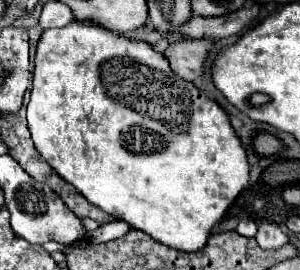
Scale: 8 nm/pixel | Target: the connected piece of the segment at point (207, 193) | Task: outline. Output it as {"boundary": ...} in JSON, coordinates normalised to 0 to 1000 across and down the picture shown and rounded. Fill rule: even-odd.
{"boundary":[[[243,81],[217,104],[157,111],[123,156],[123,200],[117,200],[117,267],[110,267],[110,326],[103,326],[103,370],[90,385],[90,452],[97,481],[117,526],[117,548],[143,578],[143,593],[230,681],[243,681],[310,763],[330,763],[343,785],[390,800],[390,815],[423,822],[437,844],[483,859],[497,881],[523,889],[530,904],[550,904],[563,919],[603,926],[603,933],[663,933],[663,919],[683,919],[697,896],[697,874],[710,867],[710,844],[730,837],[750,807],[763,770],[783,756],[803,711],[830,696],[830,593],[823,563],[790,511],[763,422],[703,363],[690,363],[670,333],[657,333],[637,304],[597,289],[557,237],[537,193],[510,185],[483,156],[437,156],[383,119],[363,119],[337,96],[297,89],[297,81]]]}

